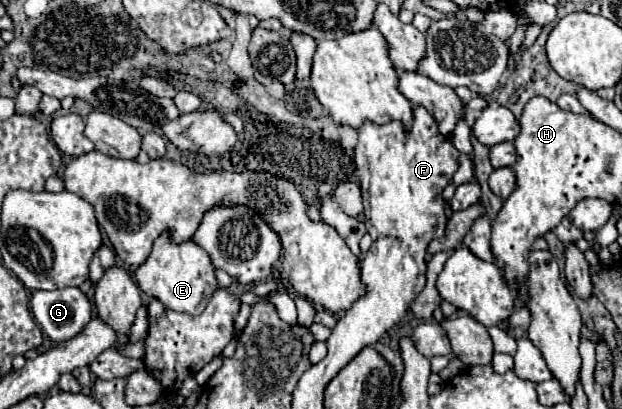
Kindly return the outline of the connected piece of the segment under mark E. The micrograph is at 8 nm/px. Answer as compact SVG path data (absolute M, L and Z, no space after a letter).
M165 231L155 239L151 255L143 265L135 269L135 281L147 295L159 299L167 309L189 315L199 315L205 309L211 293L219 287L209 253L197 247L193 239L187 239L185 243L175 243L171 231Z

